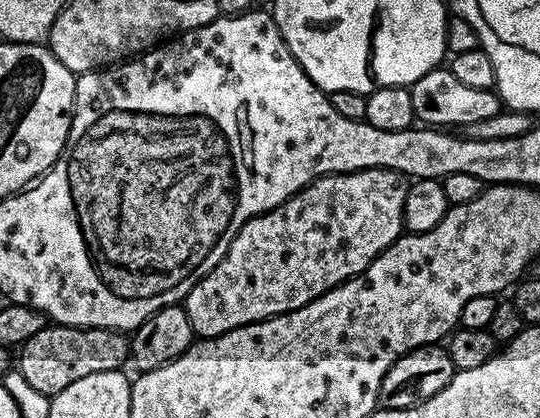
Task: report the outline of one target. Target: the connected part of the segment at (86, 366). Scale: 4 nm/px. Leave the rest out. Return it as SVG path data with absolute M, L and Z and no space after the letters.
M47 325L40 329L33 337L28 337L28 341L22 344L16 355L16 370L32 385L32 389L37 389L39 393L53 397L60 393L60 389L68 389L72 381L80 381L80 377L88 377L88 373L108 373L125 368L130 359L130 339L121 331L104 329L103 327L59 327L57 325Z

